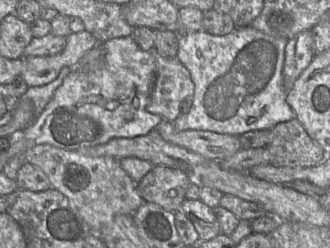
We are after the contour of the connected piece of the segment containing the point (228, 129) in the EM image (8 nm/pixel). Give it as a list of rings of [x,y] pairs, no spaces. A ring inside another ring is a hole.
[[[251,26],[235,28],[231,33],[222,36],[212,35],[204,30],[180,33],[177,59],[189,71],[195,89],[190,111],[180,114],[172,122],[175,129],[239,136],[249,131],[272,130],[279,123],[295,119],[295,113],[286,102],[288,91],[283,79],[285,48],[288,41],[286,38],[267,35]]]

